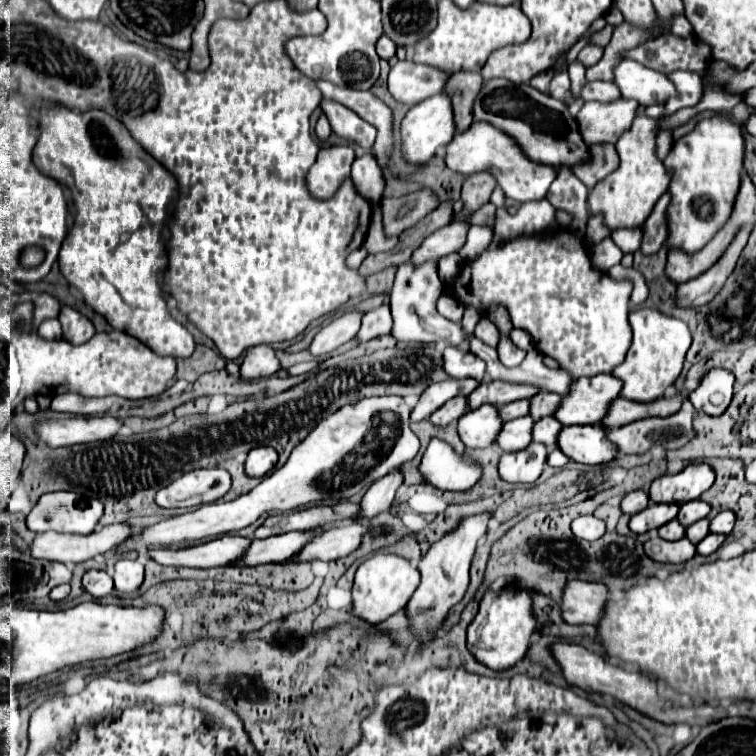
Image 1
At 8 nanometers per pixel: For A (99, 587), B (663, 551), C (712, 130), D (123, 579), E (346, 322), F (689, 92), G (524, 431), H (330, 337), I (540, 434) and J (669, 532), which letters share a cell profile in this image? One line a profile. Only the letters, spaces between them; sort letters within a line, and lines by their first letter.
A
B
C
D
E H
F
G
I
J

